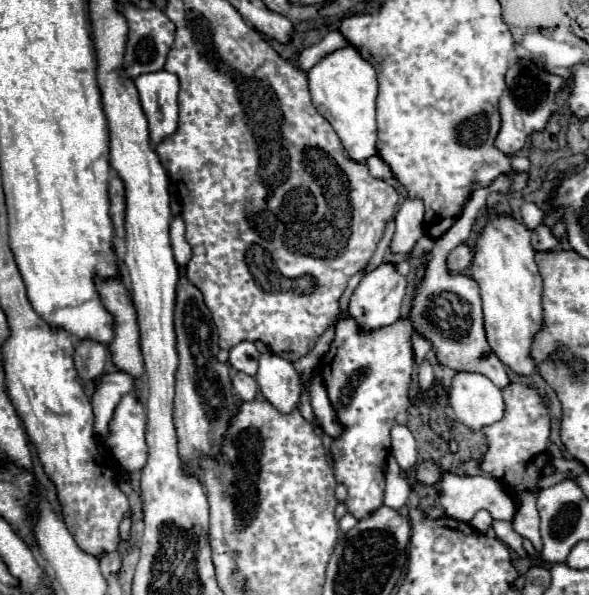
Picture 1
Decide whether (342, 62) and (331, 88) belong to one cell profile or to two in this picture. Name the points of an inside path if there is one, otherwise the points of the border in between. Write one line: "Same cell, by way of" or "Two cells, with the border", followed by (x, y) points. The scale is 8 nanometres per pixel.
Same cell, by way of (342, 85)

